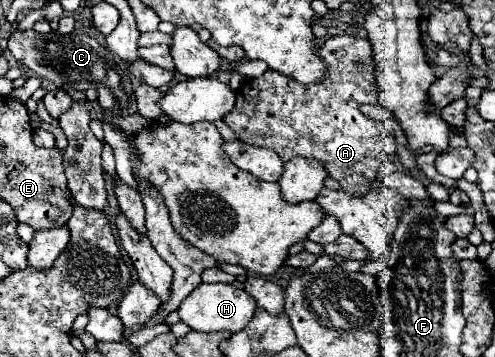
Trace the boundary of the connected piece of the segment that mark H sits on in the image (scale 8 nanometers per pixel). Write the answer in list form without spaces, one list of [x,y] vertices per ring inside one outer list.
[[[200,284],[192,290],[188,298],[182,300],[178,314],[184,324],[198,332],[240,332],[254,316],[256,302],[244,290],[238,290],[232,284]]]

